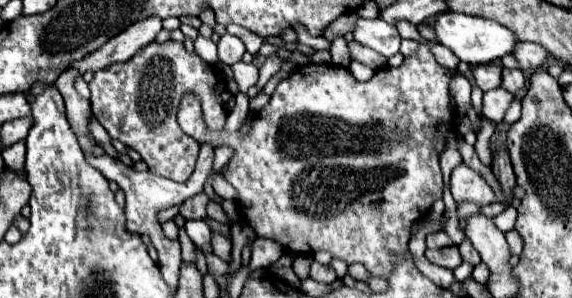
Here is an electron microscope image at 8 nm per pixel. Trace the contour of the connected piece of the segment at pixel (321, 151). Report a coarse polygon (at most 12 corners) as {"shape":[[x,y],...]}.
{"shape":[[428,45],[306,65],[224,177],[256,235],[394,269],[456,129]]}

